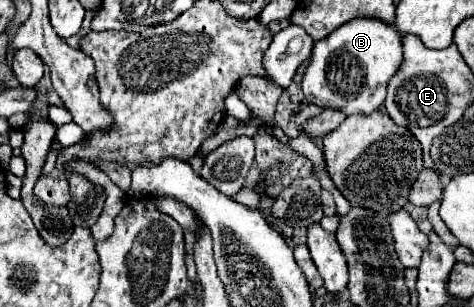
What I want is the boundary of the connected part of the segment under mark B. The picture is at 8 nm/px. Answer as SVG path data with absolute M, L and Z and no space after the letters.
M359 17L335 29L313 47L311 63L303 75L305 97L321 107L341 109L347 115L373 113L385 101L387 81L403 63L403 35L385 21Z

